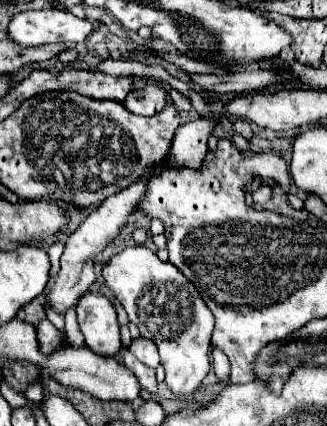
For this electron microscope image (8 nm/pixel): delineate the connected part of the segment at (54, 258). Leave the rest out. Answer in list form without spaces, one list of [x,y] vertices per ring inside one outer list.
[[[53,243],[49,249],[47,249],[47,253],[49,253],[49,259],[51,259],[51,277],[55,277],[57,275],[57,269],[59,269],[59,257],[61,257],[61,253],[63,253],[63,243]]]

